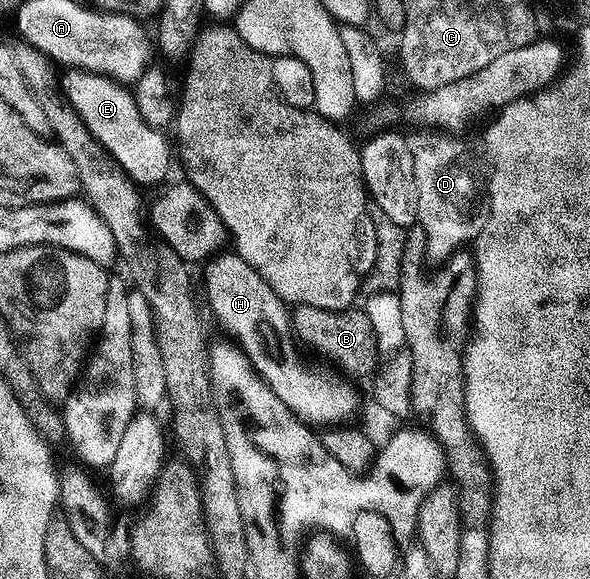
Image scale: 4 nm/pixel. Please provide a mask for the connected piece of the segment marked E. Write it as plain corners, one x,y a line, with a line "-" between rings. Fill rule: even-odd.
68,70
63,74
65,76
60,82
58,80
59,91
80,116
93,140
112,157
129,180
137,186
163,185
168,163
174,160
174,152
170,147
169,137
167,140
161,129
155,128
150,122
146,122
146,118
142,118
135,95
111,76
99,76
83,70

